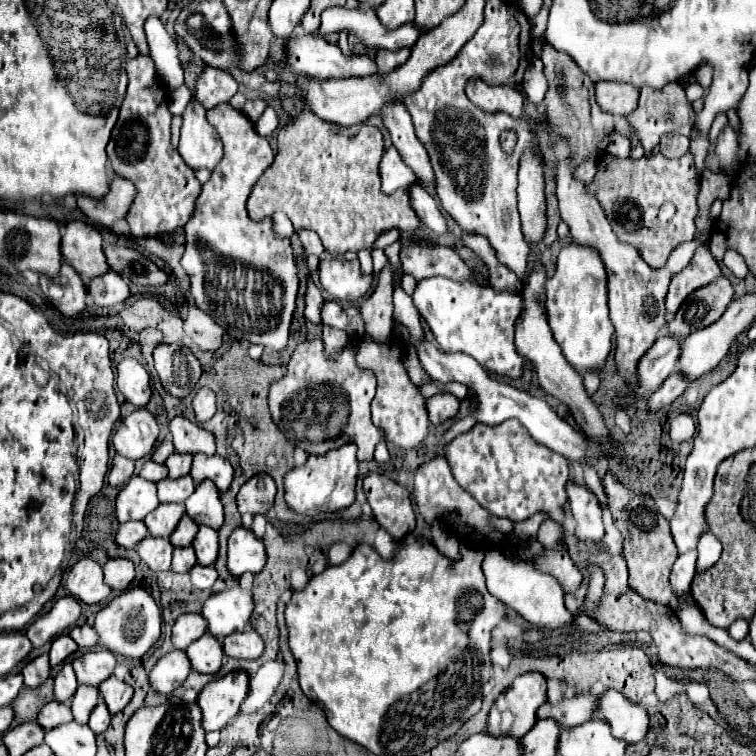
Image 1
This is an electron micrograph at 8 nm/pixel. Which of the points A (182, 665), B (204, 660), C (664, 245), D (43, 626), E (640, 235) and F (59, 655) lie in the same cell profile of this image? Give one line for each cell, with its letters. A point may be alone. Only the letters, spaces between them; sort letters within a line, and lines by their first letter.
A
B
C E
D
F

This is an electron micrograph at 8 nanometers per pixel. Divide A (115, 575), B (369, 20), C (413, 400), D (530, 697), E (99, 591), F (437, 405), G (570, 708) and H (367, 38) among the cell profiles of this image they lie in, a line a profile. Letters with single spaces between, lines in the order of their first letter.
A
B H
C
D
E
F
G

